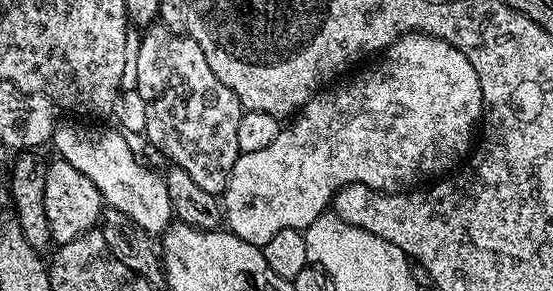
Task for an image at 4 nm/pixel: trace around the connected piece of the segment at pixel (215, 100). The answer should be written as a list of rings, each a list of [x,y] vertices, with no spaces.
[[[160,22],[146,27],[141,41],[135,44],[135,61],[138,66],[137,93],[143,98],[143,106],[147,106],[147,126],[143,136],[147,138],[170,161],[170,165],[187,170],[191,179],[199,187],[214,194],[224,193],[227,182],[231,178],[231,170],[235,166],[239,150],[239,118],[243,111],[239,98],[219,78],[215,78],[215,70],[207,63],[203,49],[193,37],[173,33]]]

